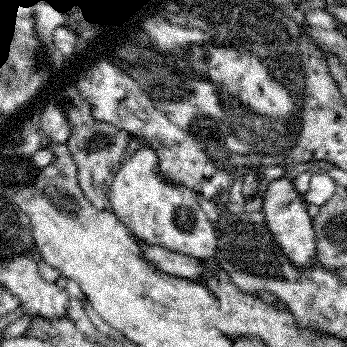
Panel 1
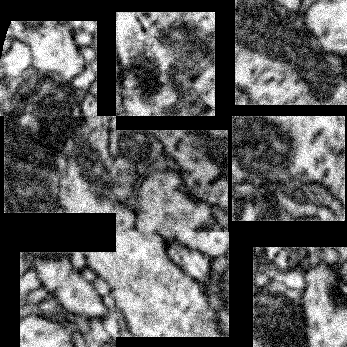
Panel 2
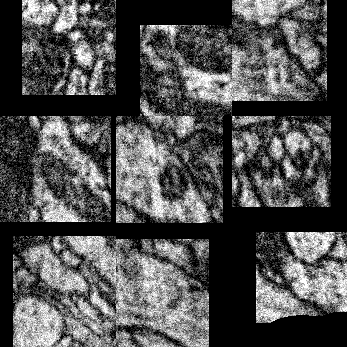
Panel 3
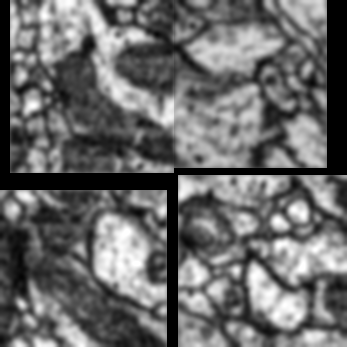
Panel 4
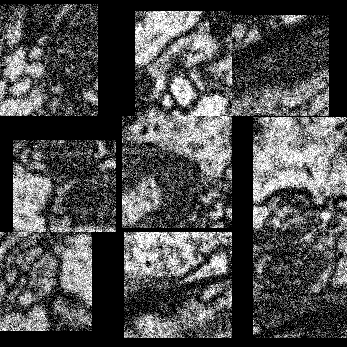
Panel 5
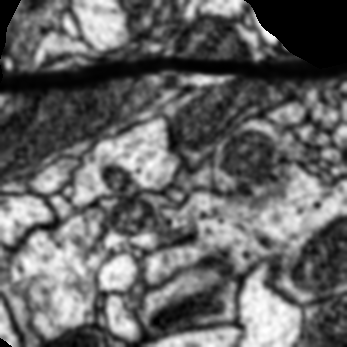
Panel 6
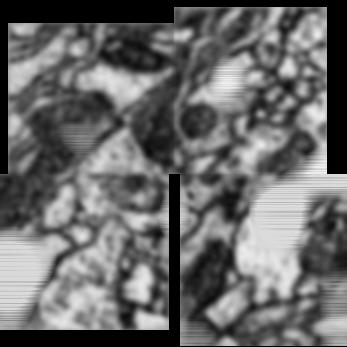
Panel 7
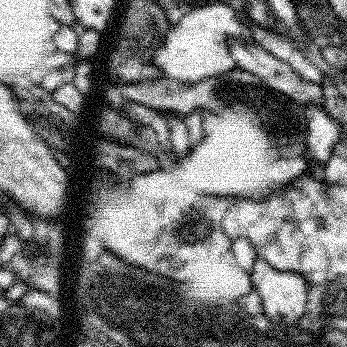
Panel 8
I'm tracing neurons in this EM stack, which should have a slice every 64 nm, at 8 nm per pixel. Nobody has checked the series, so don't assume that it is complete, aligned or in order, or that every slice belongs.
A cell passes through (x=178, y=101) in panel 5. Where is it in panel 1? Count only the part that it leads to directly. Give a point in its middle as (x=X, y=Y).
(x=321, y=191)

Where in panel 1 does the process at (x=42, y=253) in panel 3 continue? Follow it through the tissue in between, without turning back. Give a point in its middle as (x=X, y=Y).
(x=19, y=274)

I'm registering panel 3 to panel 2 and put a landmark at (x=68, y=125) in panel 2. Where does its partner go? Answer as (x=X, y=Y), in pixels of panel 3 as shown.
(x=19, y=136)

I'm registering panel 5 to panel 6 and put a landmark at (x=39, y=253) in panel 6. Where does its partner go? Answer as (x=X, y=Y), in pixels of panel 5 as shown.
(x=187, y=259)

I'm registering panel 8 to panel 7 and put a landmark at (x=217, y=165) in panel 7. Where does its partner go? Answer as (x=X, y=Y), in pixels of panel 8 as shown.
(x=120, y=93)

